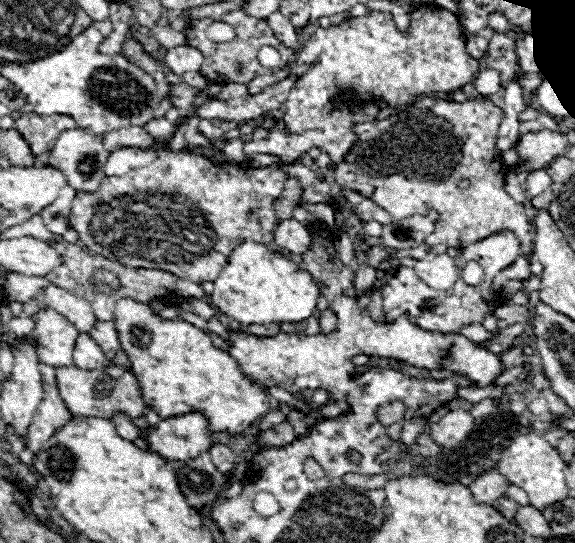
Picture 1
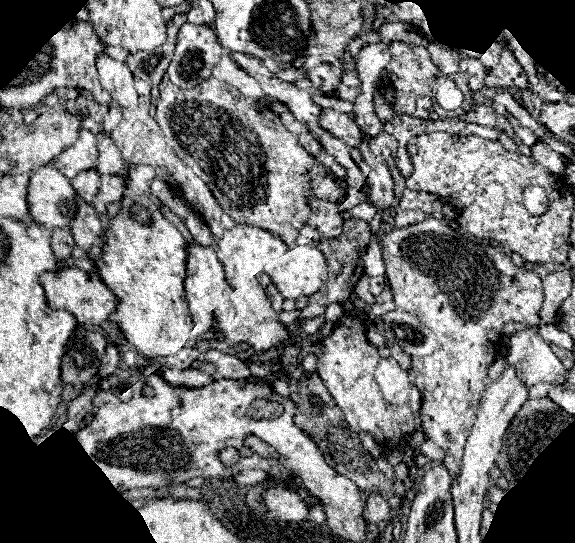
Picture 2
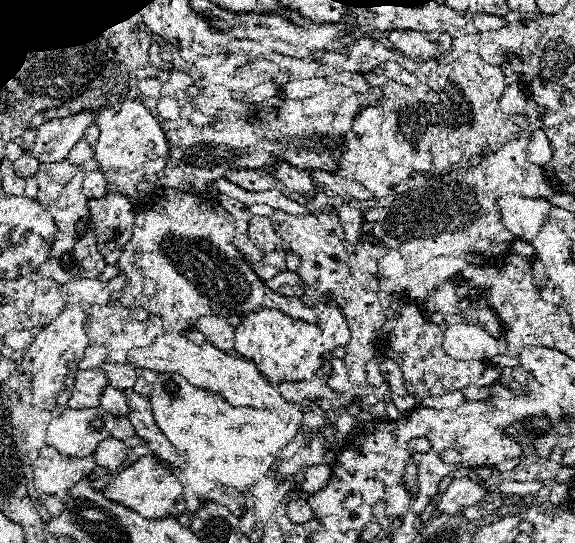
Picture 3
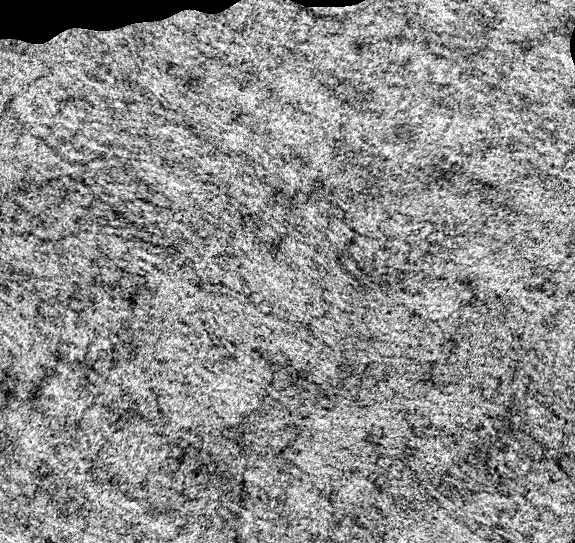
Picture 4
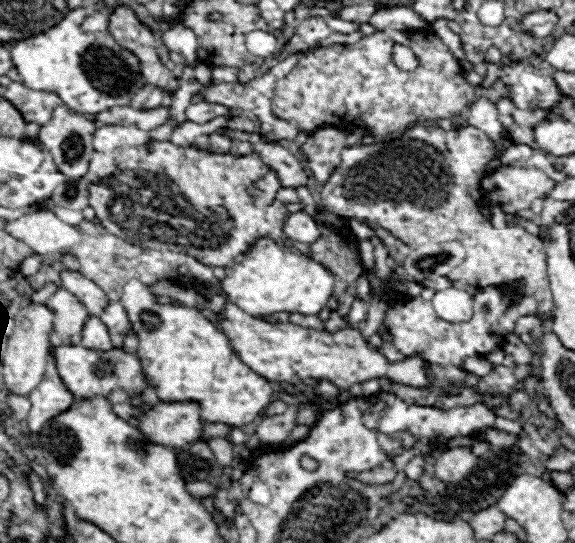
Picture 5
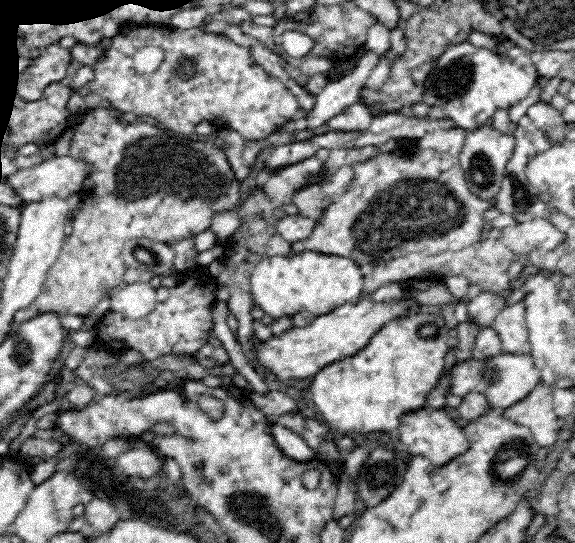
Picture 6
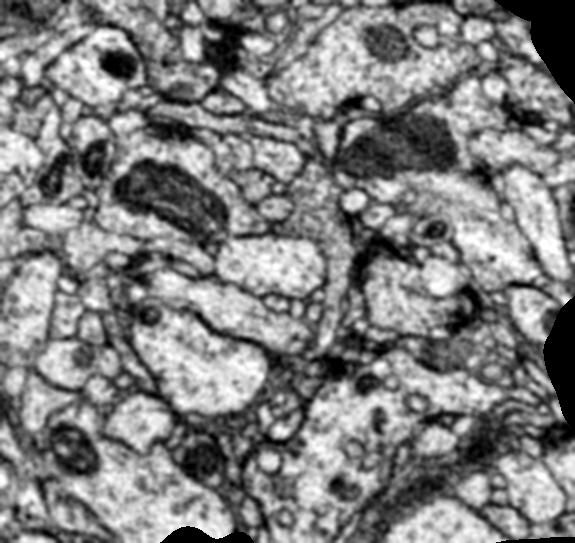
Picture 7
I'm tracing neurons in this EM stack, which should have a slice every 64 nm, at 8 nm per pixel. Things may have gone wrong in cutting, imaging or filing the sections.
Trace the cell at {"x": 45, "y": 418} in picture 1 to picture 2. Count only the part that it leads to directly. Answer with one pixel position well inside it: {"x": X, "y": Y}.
{"x": 7, "y": 200}

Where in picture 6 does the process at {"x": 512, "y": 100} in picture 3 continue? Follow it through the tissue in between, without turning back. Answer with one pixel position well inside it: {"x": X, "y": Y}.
{"x": 89, "y": 56}

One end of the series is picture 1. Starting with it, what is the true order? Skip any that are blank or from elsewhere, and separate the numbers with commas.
1, 5, 2, 6, 7, 4, 3

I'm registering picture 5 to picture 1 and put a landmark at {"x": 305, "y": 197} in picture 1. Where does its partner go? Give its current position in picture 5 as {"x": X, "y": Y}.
{"x": 287, "y": 186}

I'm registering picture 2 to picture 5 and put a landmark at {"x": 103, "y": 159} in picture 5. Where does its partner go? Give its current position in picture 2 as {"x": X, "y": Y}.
{"x": 210, "y": 84}

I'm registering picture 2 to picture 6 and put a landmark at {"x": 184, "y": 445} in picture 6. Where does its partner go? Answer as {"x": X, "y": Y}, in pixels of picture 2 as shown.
{"x": 257, "y": 454}

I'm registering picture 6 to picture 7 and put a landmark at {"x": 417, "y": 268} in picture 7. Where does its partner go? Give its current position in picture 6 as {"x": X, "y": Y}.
{"x": 157, "y": 291}

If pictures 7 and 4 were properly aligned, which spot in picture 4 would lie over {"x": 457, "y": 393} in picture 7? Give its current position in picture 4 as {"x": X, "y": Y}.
{"x": 458, "y": 409}

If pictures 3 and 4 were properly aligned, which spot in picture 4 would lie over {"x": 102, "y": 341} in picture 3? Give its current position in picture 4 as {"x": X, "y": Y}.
{"x": 56, "y": 304}

